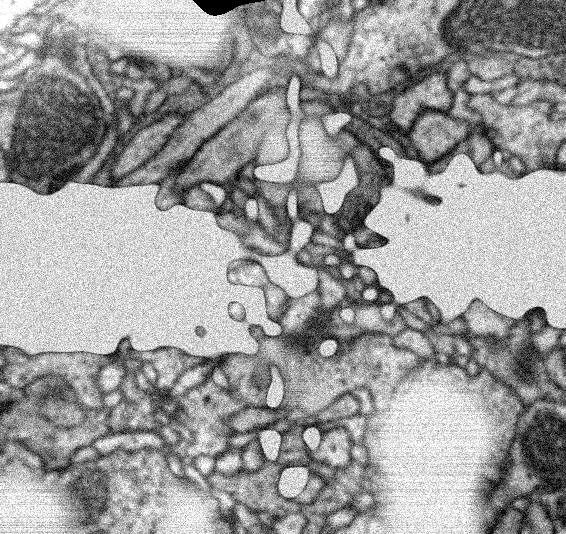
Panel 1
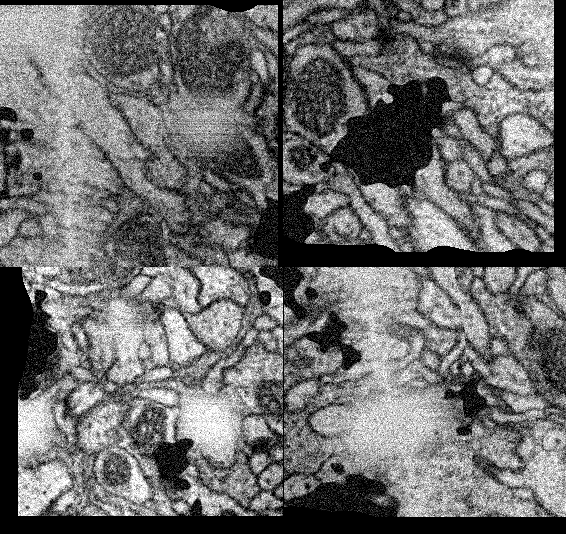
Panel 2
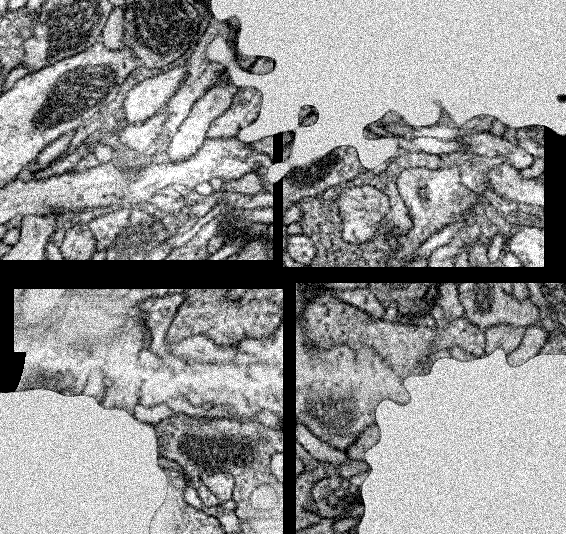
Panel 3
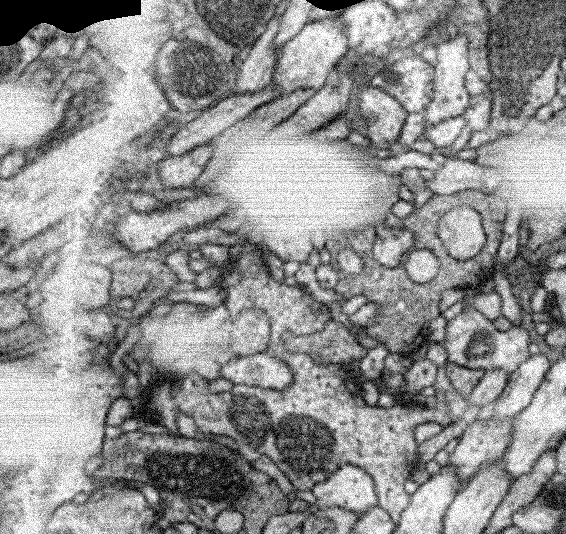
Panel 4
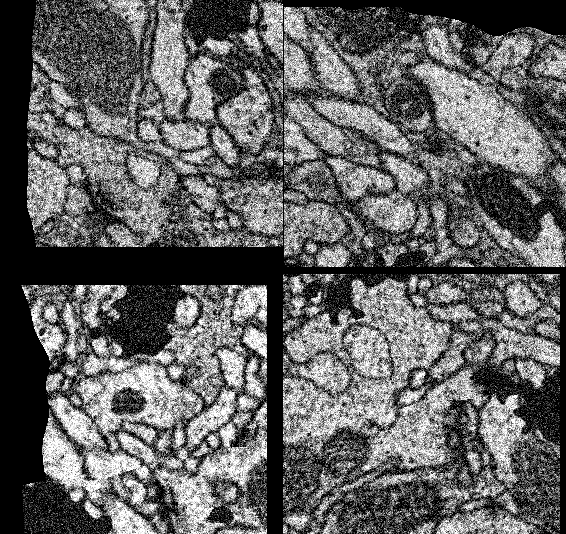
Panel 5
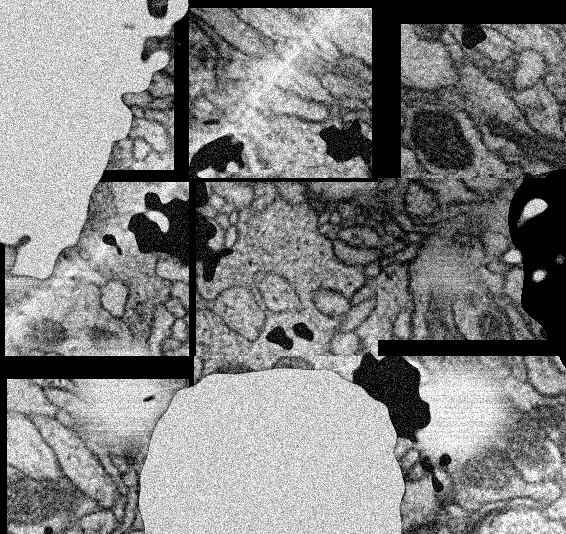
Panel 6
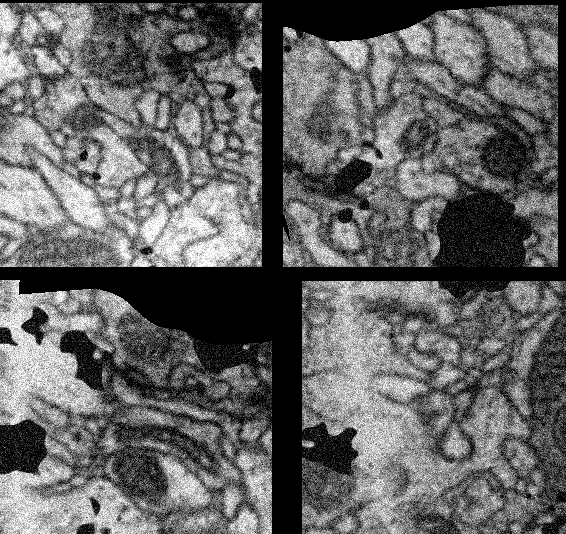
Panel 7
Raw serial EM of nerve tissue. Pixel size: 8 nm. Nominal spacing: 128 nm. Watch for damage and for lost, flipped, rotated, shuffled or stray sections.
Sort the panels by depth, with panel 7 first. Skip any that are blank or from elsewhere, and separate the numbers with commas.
7, 6, 5, 4, 3, 2, 1

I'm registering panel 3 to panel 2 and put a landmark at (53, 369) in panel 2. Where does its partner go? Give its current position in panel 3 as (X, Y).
(522, 140)

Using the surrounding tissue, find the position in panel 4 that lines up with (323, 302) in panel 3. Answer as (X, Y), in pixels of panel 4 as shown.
(315, 335)

